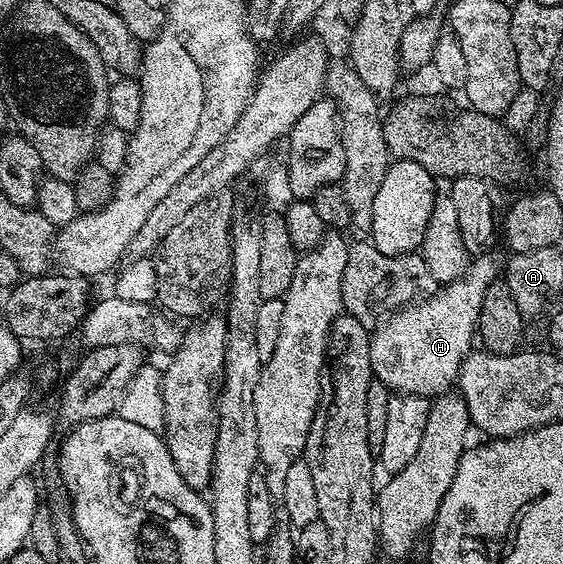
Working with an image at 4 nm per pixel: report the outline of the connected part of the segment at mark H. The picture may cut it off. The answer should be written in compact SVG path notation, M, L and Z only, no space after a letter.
M490 255L475 256L470 262L468 272L460 279L445 282L439 288L442 290L432 294L427 301L415 299L389 314L373 330L370 339L370 366L374 372L374 380L384 383L386 388L394 393L411 393L433 399L447 392L455 384L464 359L475 348L478 316L484 303L484 291L488 291L491 283L499 280L499 277L499 262L497 265Z

